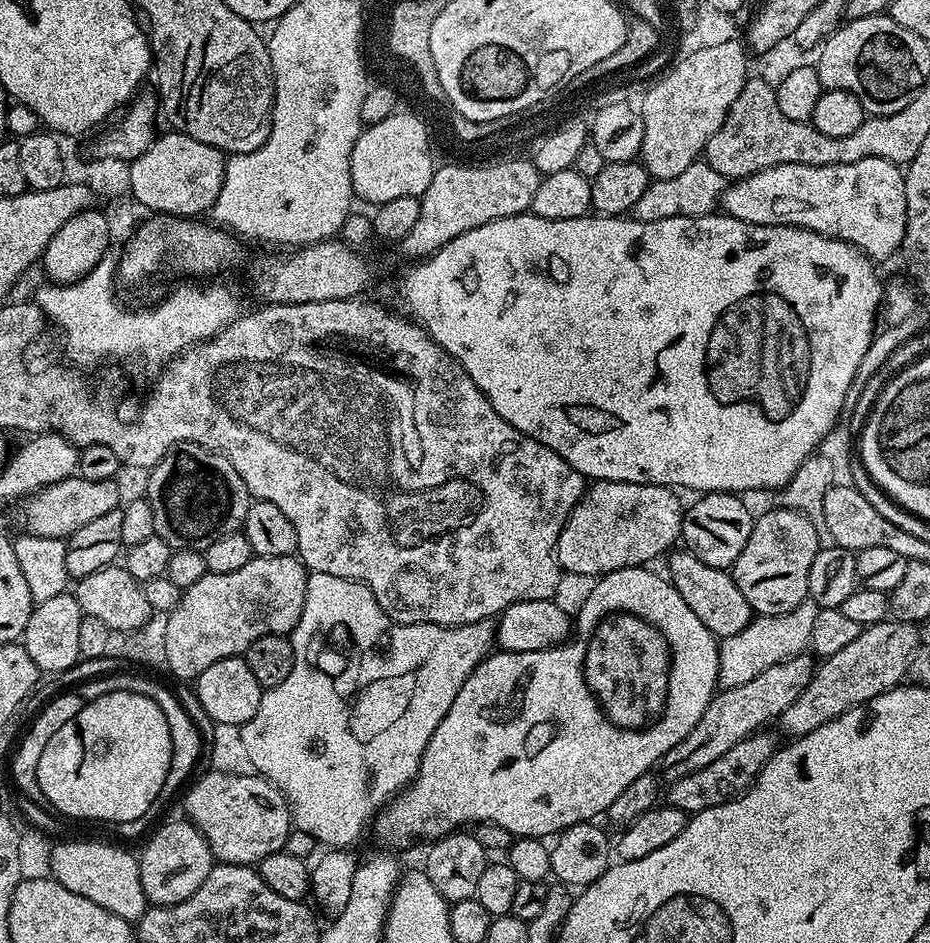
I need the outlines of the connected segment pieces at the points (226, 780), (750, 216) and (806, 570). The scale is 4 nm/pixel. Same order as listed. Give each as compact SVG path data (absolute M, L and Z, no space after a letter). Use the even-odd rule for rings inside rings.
M206 772L201 780L193 779L192 789L183 793L183 815L204 835L213 857L221 864L256 866L270 854L285 851L294 825L284 793L259 774Z
M862 158L862 162L835 164L834 166L806 166L783 164L731 181L720 195L719 207L727 215L747 224L758 226L790 226L805 228L831 240L844 240L873 261L881 262L887 256L896 256L904 241L906 230L906 186L901 165L882 158Z
M774 506L753 519L750 538L746 538L742 554L738 554L730 569L732 581L742 590L742 598L750 602L753 613L786 614L786 610L794 610L794 606L809 599L810 566L822 547L821 533L818 528L816 533L815 526L802 513L781 506Z

